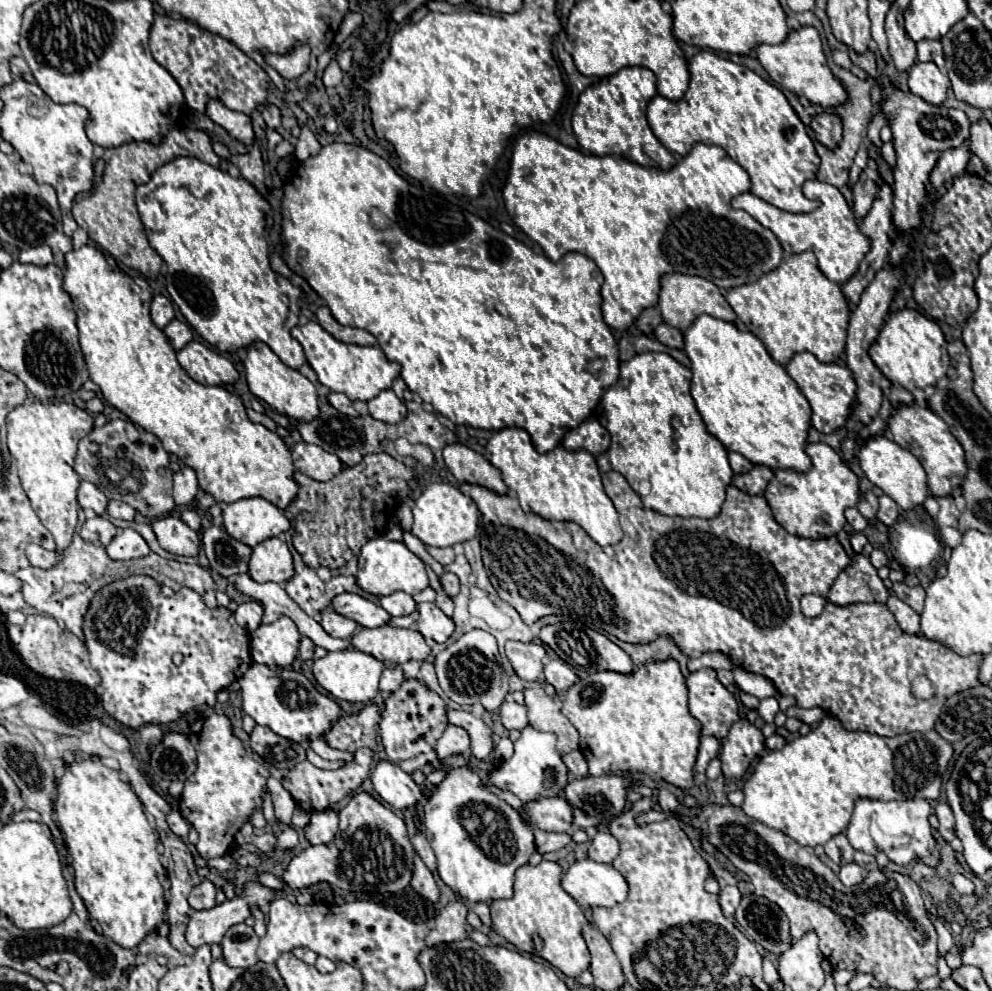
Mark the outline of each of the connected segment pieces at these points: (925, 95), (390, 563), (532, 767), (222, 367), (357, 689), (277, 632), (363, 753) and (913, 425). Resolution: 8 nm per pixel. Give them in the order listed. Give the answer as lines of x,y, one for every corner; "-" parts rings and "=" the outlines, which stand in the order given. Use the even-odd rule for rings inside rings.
915,62
907,72
909,90
929,104
943,104
947,100
949,78
935,62
=
385,536
369,540
359,554
359,570
357,570
357,584
361,590
373,596
389,596
397,590
407,594
417,594
429,586
425,564
411,552
403,542
387,540
=
531,726
523,728
521,738
515,742
515,754
491,774
489,782
499,786
501,790
513,792
523,802
563,794
569,772
555,748
555,742
557,742
557,736
551,732
539,732
=
197,340
185,344
185,348
177,352
177,360
193,380
205,386
233,384
239,378
237,370
227,358
=
343,650
343,652
327,652
323,658
313,662
315,680
335,698
347,702
371,702
379,694
379,676
383,672
383,662
373,658
371,654
359,650
=
287,616
267,626
261,624
251,634
251,658
269,668
285,668
297,656
299,638
295,622
287,620
=
359,748
355,752
355,760
353,762
347,762
343,768
339,770
321,770
321,768
315,768
311,762
301,762
297,764
289,776
283,780
283,786
293,794
295,802
307,810
307,812
315,812
315,810
325,810
329,808
329,804
335,804
339,802
341,798
345,798
349,792
353,792
357,786
361,786
361,782
365,778
371,776
371,766
375,764
373,760
373,750
371,748
=
917,404
913,406
901,406
889,420
889,430
893,434
893,440
909,450
925,468
929,492
933,496
951,496
955,488
959,488
967,476
967,464
965,464
965,452
963,446
957,442
957,438
951,434
949,426
929,408
921,408

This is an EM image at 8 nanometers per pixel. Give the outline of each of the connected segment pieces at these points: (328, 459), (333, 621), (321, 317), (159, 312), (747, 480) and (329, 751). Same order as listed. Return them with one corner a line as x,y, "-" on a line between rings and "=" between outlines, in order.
299,442
293,446
293,464
295,470
321,482
331,480
343,470
343,462
335,454
329,454
323,448
307,442
=
325,608
321,612
321,626
325,628
327,634
335,638
351,638
357,630
357,624
341,614
337,614
333,608
=
321,306
321,308
317,310
317,320
319,320
319,324
321,324
333,338
337,338
337,340
341,340
341,342
345,342
345,344
359,344
359,346
375,346
375,344
377,344
377,340
375,340
369,332
365,332
365,330
361,330
361,328
345,328
345,326
341,326
341,324
331,316
331,312
329,312
327,306
=
155,296
151,302
151,318
157,328
165,328
175,318
171,300
167,300
165,296
=
753,466
751,472
735,476
733,478
733,486
737,486
739,490
743,490
743,492
747,492
751,496
763,496
771,476
773,476
773,472
769,468
765,468
765,466
=
316,739
310,741
310,747
323,759
329,761
343,760
350,761
353,758
353,754
350,752
343,752
337,749
333,749
327,745
323,739

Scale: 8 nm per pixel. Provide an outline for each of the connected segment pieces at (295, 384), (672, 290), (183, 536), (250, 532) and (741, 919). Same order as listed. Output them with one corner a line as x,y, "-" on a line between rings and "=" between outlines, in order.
263,342
251,344
247,348
247,360
245,360
245,370
247,370
247,384
251,392
267,402
271,408
277,412
293,418
293,420
313,420
319,416
319,396
315,384
311,384
301,372
285,366
279,356
271,352
271,348
=
667,274
661,280
661,294
659,294
659,302
657,302
663,320
673,326
679,328
681,332
685,332
697,316
701,314
709,314
721,320
727,320
731,324
739,324
739,318
735,316
733,308
727,304
723,292
709,280
701,278
701,276
685,276
685,274
=
177,516
159,518
159,520
153,520
151,526
157,534
159,544
167,552
197,558
197,554
201,550
201,540
199,540
197,532
191,530
181,518
177,518
=
259,496
241,498
223,506
225,532
251,548
267,538
287,532
289,526
283,510
=
745,894
735,912
737,924
767,952
781,956
791,948
789,920
783,910
757,894

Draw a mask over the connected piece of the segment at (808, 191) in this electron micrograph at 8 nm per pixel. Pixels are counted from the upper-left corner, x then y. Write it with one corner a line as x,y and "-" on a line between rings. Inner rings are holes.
809,180
809,182
805,182
803,192
807,198
819,200
821,206
809,214
791,214
791,212
785,212
785,210
779,210
779,208
767,204
765,200
761,200
759,196
755,196
751,192
735,196
731,200
731,204
735,208
749,212
757,222
761,222
765,228
769,228
779,238
779,242
787,254
799,254
799,252
811,250
817,256
821,272
831,282
843,284
859,270
859,262
871,250
871,240
865,234
861,234
851,206
847,204
843,194
835,186
831,186
827,182
819,182
819,180

